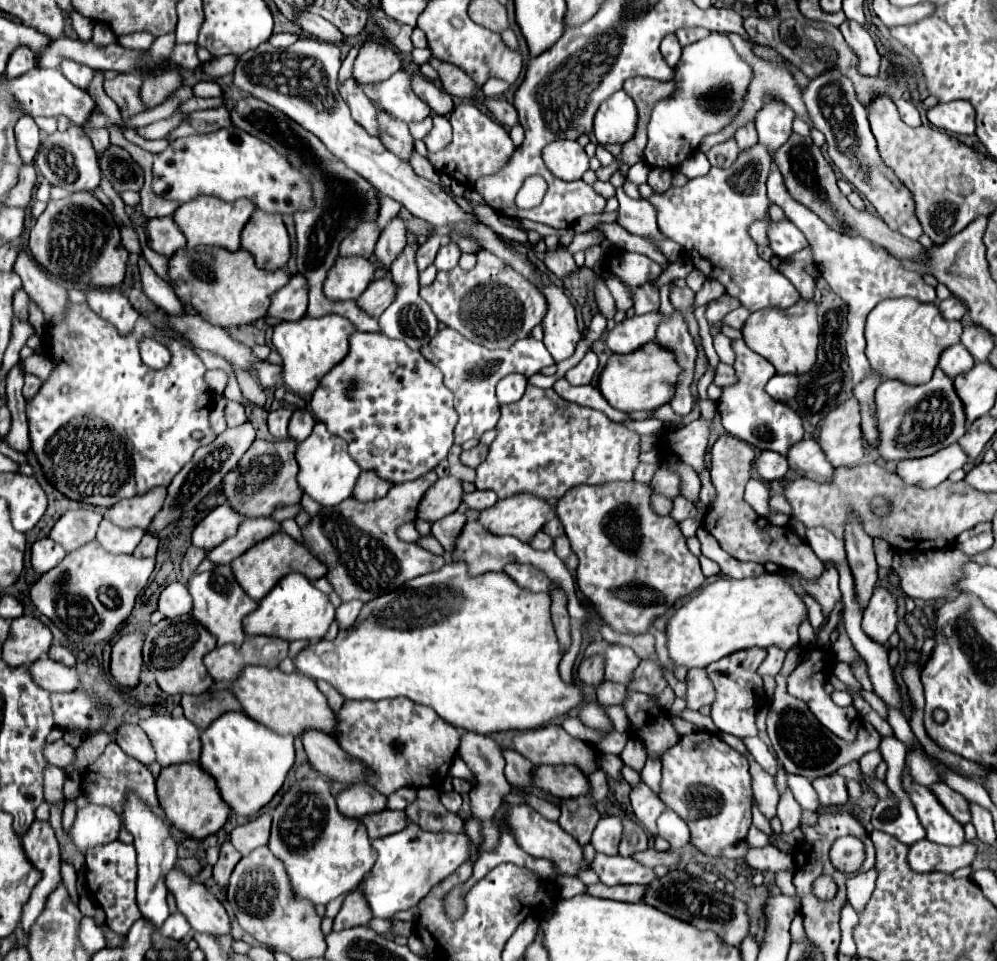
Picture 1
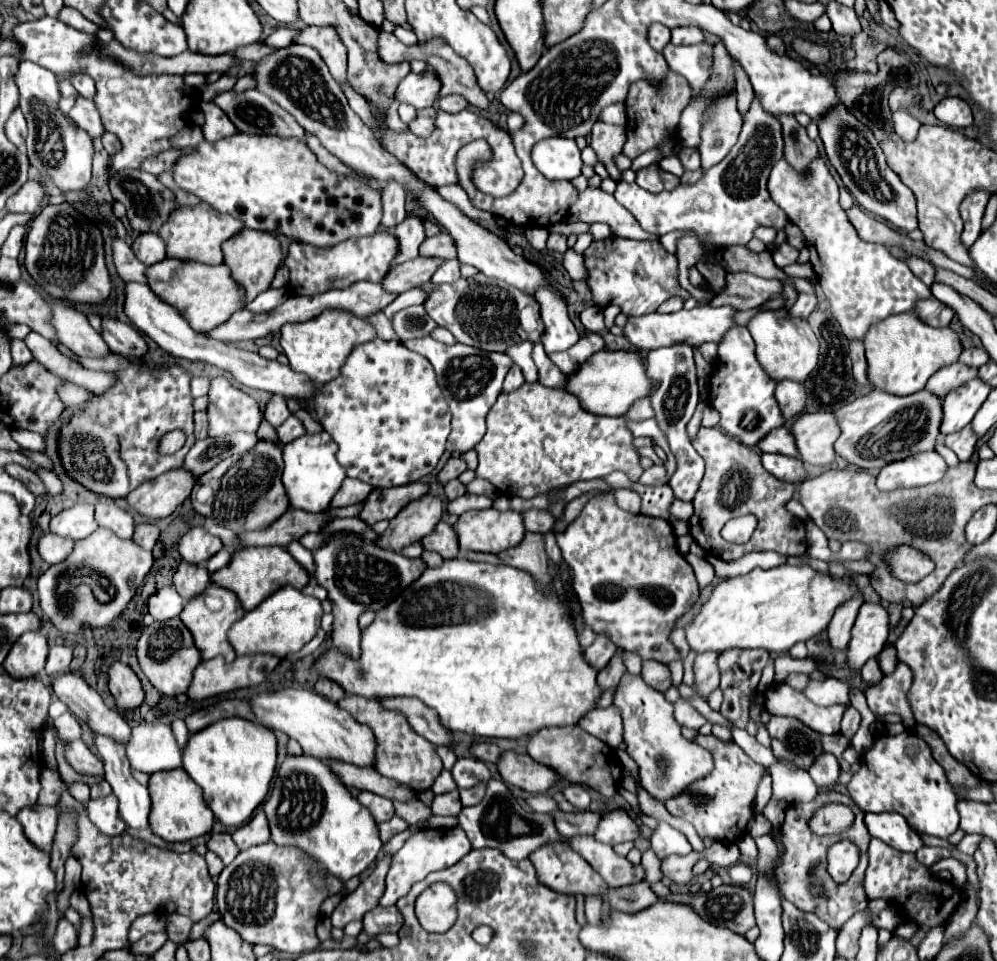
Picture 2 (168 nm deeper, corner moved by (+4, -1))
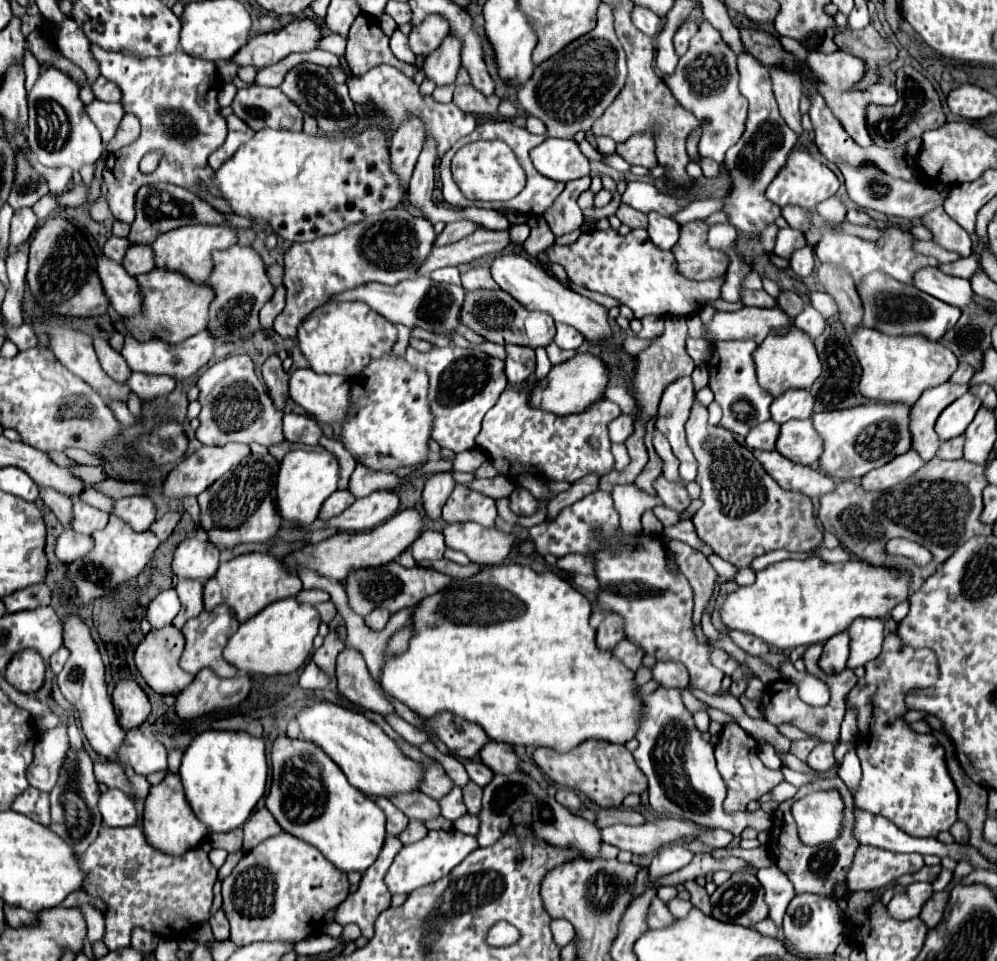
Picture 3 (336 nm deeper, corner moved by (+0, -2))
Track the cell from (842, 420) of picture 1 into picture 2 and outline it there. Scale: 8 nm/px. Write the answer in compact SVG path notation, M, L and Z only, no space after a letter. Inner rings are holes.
M806 413L794 423L794 437L802 459L810 465L828 467L836 459L834 443L840 437L840 425L834 413Z

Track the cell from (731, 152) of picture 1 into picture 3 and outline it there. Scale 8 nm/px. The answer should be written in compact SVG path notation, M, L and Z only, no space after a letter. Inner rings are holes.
M702 20L698 24L698 32L690 40L688 52L678 60L676 72L664 76L664 84L686 110L696 114L702 128L702 138L698 142L700 156L708 156L720 164L726 150L734 146L740 134L744 132L748 100L738 90L736 54L722 40L720 32L714 26L710 26L708 20Z

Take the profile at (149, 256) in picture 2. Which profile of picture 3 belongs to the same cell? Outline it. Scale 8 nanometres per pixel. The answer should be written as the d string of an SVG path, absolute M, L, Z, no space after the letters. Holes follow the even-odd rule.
M130 246L124 254L124 262L122 262L124 270L128 270L128 274L136 276L136 274L144 274L154 270L154 256L150 246Z

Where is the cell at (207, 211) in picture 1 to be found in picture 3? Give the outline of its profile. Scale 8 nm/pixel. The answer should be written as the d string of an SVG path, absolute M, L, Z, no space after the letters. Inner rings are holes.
M182 226L176 230L170 230L166 234L160 234L152 242L152 252L154 252L154 264L158 270L172 270L180 272L186 276L190 282L204 282L208 274L212 272L212 260L210 252L212 250L226 250L232 244L236 244L236 234L228 228L220 226Z

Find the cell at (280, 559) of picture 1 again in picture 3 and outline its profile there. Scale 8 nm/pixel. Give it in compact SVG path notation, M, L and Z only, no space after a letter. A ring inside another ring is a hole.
M250 552L250 554L240 554L228 562L222 562L220 570L216 572L216 578L210 578L204 584L202 600L204 600L204 610L210 612L220 604L228 604L234 610L238 622L246 622L256 612L264 610L268 604L296 596L300 590L302 582L298 574L288 572L276 556Z

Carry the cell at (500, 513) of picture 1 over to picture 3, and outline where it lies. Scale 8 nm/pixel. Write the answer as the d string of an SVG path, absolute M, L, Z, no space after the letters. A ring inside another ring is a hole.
M476 522L450 524L442 534L450 550L464 552L478 566L502 564L514 546L512 534L502 534L498 528L484 528Z

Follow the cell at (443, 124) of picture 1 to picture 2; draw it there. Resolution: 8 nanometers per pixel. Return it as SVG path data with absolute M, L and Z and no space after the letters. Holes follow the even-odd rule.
M428 107L418 111L418 117L410 123L410 131L418 137L430 137L434 129L434 119L436 119L436 109Z

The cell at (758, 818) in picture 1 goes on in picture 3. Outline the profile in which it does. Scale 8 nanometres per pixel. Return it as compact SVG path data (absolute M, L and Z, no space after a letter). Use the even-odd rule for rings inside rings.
M778 866L760 868L756 872L756 876L766 890L766 904L770 906L770 918L776 922L776 926L782 926L786 906L796 894L792 882L788 880L788 876L784 872L780 872Z

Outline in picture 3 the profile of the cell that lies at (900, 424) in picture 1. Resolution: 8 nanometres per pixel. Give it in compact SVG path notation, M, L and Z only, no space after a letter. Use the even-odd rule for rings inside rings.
M868 402L846 410L830 410L812 414L814 430L820 434L824 442L824 450L820 454L820 470L838 480L862 478L874 468L884 466L894 456L900 456L910 450L910 434L908 434L908 410L906 404L880 404Z

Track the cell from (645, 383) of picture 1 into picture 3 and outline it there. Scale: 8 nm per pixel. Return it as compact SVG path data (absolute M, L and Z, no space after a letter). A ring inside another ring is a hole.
M576 354L576 358L552 366L548 376L540 378L536 382L536 386L532 388L528 402L534 408L546 410L546 412L552 412L558 416L574 414L574 412L586 410L586 406L590 402L596 402L604 396L606 378L608 378L608 368L604 366L604 362L600 358L596 358L592 354Z

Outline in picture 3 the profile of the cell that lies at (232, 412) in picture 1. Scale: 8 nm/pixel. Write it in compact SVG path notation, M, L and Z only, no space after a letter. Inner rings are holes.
M234 354L210 366L198 384L198 402L202 410L198 414L200 426L196 438L206 446L224 446L226 442L258 442L264 446L282 444L282 410L278 410L260 378L254 374L254 364L246 354Z

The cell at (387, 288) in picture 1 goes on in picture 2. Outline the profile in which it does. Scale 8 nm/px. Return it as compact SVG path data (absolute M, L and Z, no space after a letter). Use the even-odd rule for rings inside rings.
M416 257L412 261L406 261L404 265L398 265L396 269L390 269L386 273L386 277L382 279L382 287L386 293L392 293L392 295L404 293L420 283L430 281L440 261L442 259L432 259L432 257Z

